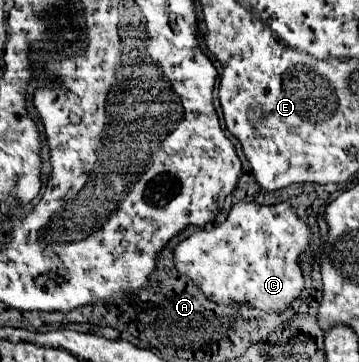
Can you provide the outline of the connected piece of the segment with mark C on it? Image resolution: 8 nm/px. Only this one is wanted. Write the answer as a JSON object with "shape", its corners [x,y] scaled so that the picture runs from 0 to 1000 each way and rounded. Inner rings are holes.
{"shape":[[[666,558],[599,635],[549,635],[499,669],[487,735],[543,773],[593,834],[688,834],[744,862],[788,862],[844,801],[833,707],[855,691],[861,669],[866,635],[805,558],[766,569]]]}

